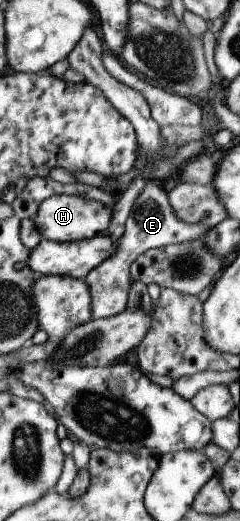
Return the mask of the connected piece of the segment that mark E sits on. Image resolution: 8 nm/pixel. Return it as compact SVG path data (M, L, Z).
M145 179L145 187L131 208L125 232L118 240L119 244L117 244L115 254L91 270L85 278L85 282L91 290L91 318L101 319L115 316L128 307L128 298L132 287L129 268L140 254L149 249L197 240L205 236L209 229L209 226L205 226L205 224L191 224L179 220L171 208L168 188L157 180Z

